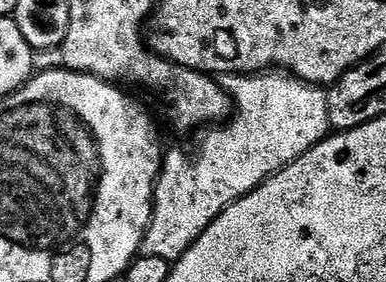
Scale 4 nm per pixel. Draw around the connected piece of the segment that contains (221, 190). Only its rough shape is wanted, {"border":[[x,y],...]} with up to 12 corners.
{"border":[[284,70],[229,74],[197,160],[168,153],[146,256],[223,210],[330,135],[329,97]]}

